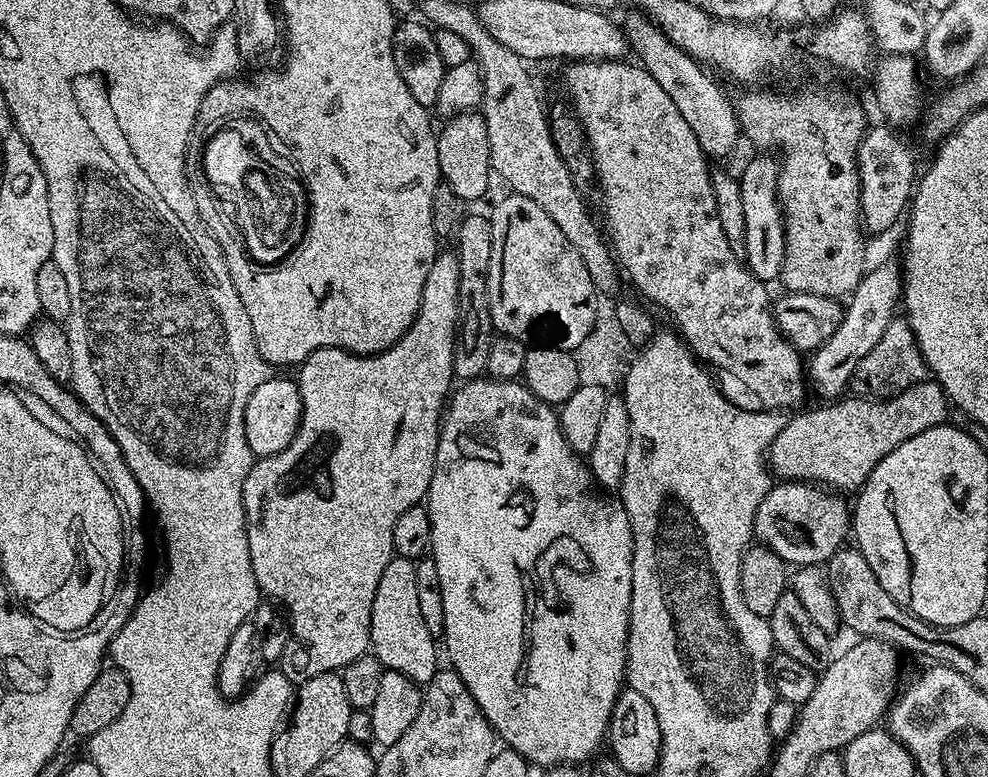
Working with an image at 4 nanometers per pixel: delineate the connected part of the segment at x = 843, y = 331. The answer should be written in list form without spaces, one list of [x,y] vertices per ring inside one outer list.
[[[899,263],[896,264],[880,264],[877,268],[869,267],[865,271],[864,276],[858,282],[858,286],[847,297],[844,304],[844,317],[838,326],[838,330],[834,330],[834,334],[830,334],[830,338],[826,338],[826,342],[815,352],[811,353],[810,359],[806,364],[806,376],[810,381],[810,388],[817,392],[823,399],[828,402],[835,401],[837,398],[845,395],[846,389],[849,387],[854,370],[858,366],[858,362],[862,362],[862,358],[866,358],[866,354],[870,354],[870,350],[877,344],[878,338],[882,338],[882,330],[886,330],[886,326],[897,315],[898,309],[902,304],[902,268]]]

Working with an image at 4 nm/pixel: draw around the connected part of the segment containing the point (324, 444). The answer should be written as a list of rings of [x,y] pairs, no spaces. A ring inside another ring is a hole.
[[[437,251],[434,266],[430,266],[430,274],[426,274],[426,286],[422,290],[422,302],[418,306],[416,320],[385,352],[374,356],[356,356],[341,348],[323,348],[314,350],[304,363],[299,365],[298,383],[302,398],[302,414],[300,425],[286,450],[273,456],[259,457],[253,463],[250,474],[244,483],[244,517],[248,527],[248,545],[250,546],[250,566],[254,566],[254,578],[258,582],[261,593],[269,601],[282,606],[290,625],[290,636],[294,641],[294,652],[300,661],[296,668],[287,669],[289,680],[303,682],[323,672],[339,673],[348,663],[354,662],[369,651],[370,645],[370,610],[374,606],[374,594],[378,590],[378,582],[382,578],[382,570],[392,561],[392,539],[394,538],[394,522],[398,522],[398,514],[406,514],[415,504],[427,497],[430,478],[436,469],[436,455],[440,441],[440,425],[446,411],[446,397],[453,391],[454,377],[452,363],[456,349],[456,334],[460,323],[460,303],[458,302],[458,258],[455,251]]]

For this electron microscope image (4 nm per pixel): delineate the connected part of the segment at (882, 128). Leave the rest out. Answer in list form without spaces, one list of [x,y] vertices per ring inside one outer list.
[[[880,122],[877,128],[869,127],[858,146],[856,165],[860,179],[860,222],[865,233],[880,236],[905,215],[918,180],[916,152],[908,145],[903,131]]]

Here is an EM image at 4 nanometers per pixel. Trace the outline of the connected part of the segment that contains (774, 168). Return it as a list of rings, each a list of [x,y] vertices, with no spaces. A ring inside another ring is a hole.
[[[756,154],[756,157],[749,162],[744,168],[744,173],[739,173],[738,179],[740,181],[740,189],[742,190],[742,218],[744,219],[744,255],[743,260],[746,263],[746,267],[753,272],[759,280],[765,282],[779,281],[780,271],[784,265],[784,251],[786,250],[786,242],[784,241],[784,218],[780,210],[780,200],[776,197],[776,182],[780,179],[780,164],[777,161],[772,161],[768,154]]]

